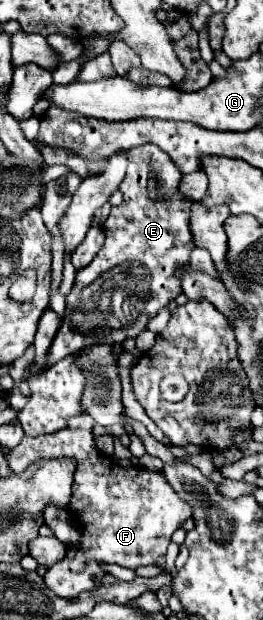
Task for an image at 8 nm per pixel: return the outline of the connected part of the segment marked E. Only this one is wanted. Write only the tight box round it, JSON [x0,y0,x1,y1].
[47,144,193,366]

